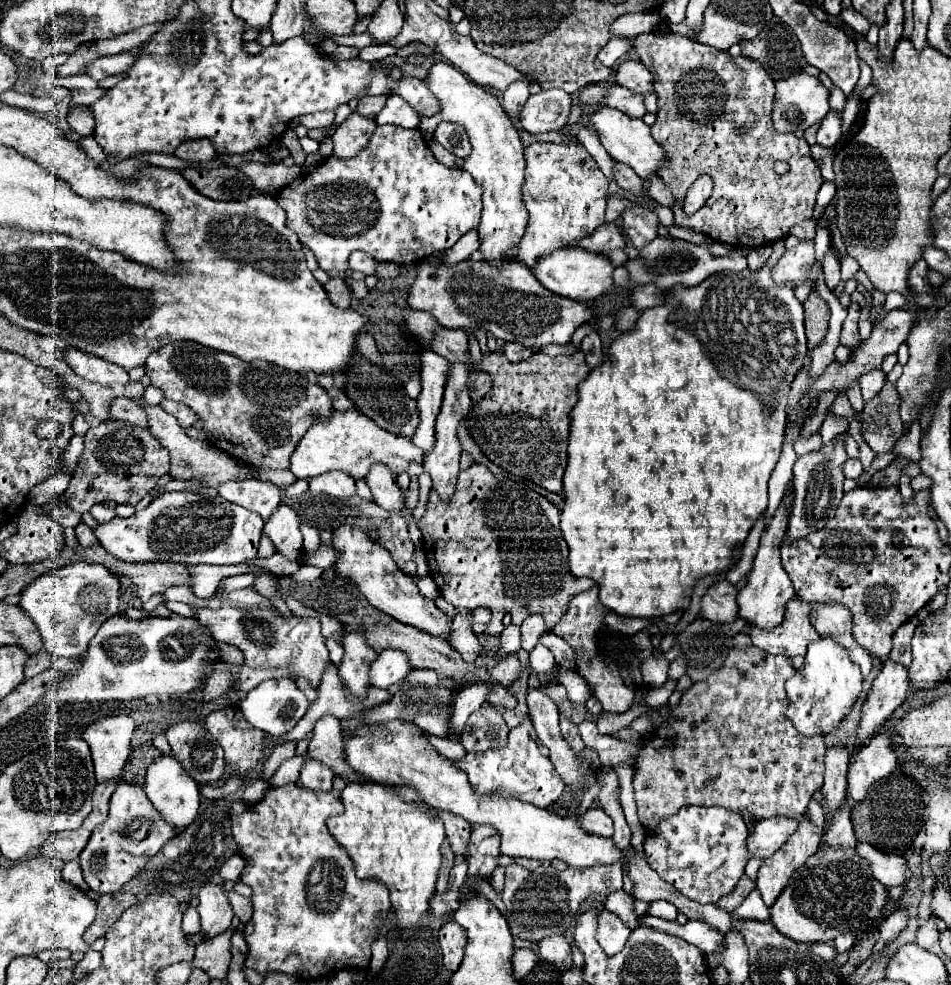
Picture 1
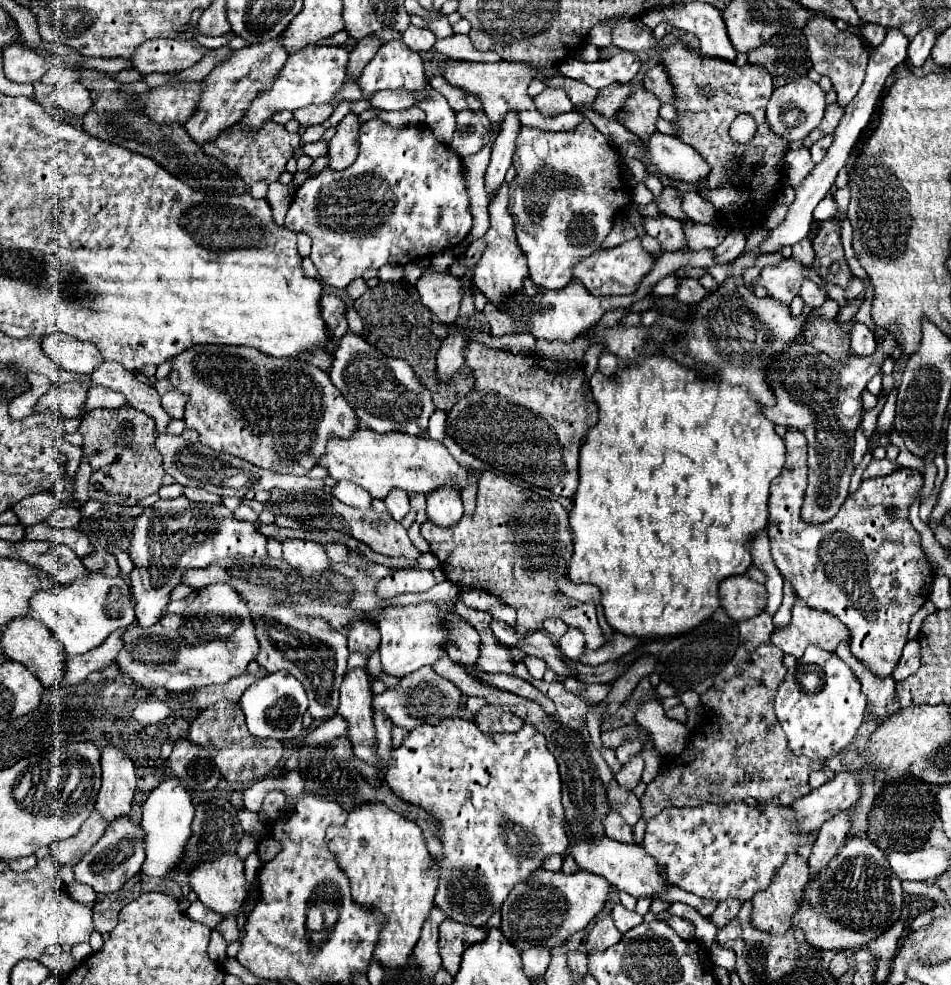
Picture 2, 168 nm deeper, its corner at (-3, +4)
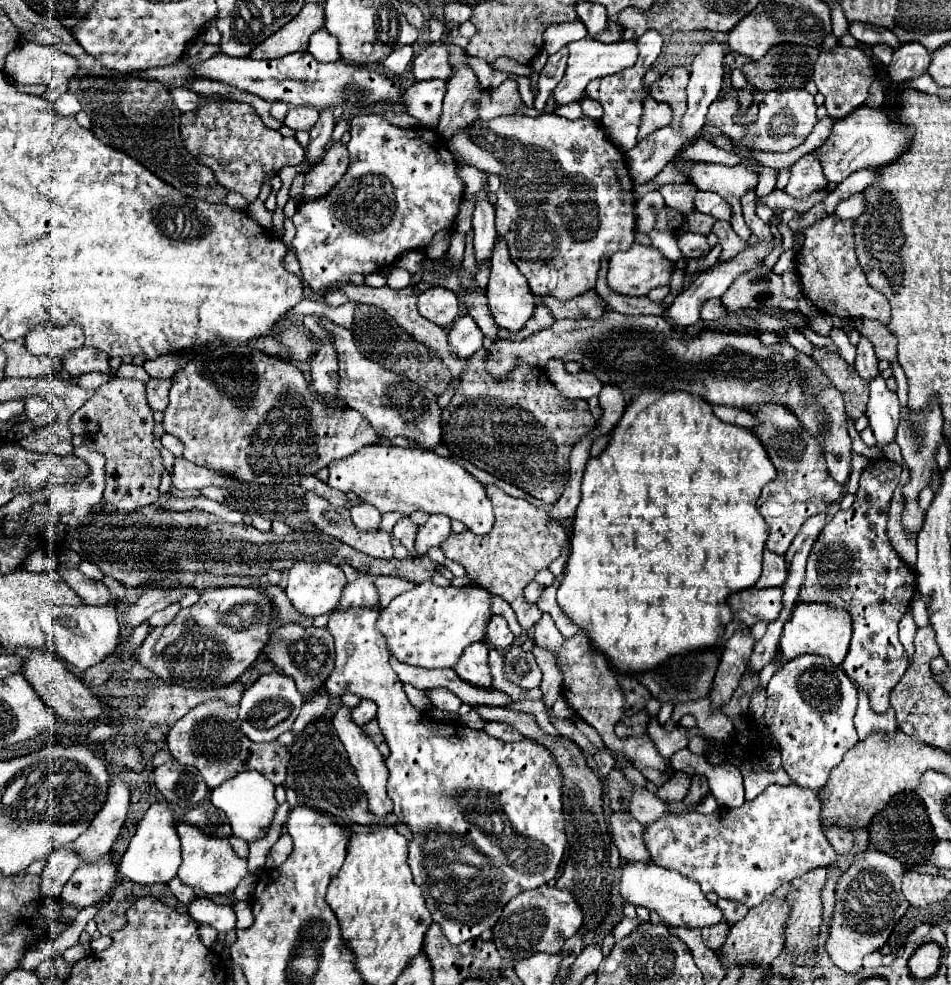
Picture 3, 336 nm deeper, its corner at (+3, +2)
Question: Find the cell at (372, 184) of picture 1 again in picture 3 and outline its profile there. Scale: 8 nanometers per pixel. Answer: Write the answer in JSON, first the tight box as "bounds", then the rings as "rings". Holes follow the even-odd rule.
{"bounds":[293,114,463,294],"rings":[[[371,114],[371,116],[355,116],[351,120],[351,140],[349,140],[349,158],[351,158],[351,164],[345,172],[345,176],[339,180],[339,184],[335,184],[335,188],[331,188],[331,192],[319,200],[303,200],[299,206],[297,206],[297,212],[293,216],[293,222],[297,226],[297,236],[293,240],[293,248],[295,248],[295,254],[299,258],[299,264],[301,264],[301,276],[305,280],[305,284],[309,284],[313,288],[313,292],[317,294],[327,294],[329,288],[333,284],[347,284],[349,282],[349,276],[351,274],[371,274],[371,272],[381,272],[389,266],[393,266],[395,258],[399,254],[405,254],[409,250],[423,250],[427,248],[427,244],[431,244],[431,240],[435,238],[435,232],[451,232],[453,230],[453,224],[455,224],[455,218],[457,218],[457,212],[459,212],[459,204],[463,200],[463,182],[459,180],[457,172],[455,172],[455,158],[451,152],[447,152],[447,144],[445,140],[441,140],[441,136],[431,130],[431,128],[397,128],[397,126],[391,126],[383,116],[379,114]]]}

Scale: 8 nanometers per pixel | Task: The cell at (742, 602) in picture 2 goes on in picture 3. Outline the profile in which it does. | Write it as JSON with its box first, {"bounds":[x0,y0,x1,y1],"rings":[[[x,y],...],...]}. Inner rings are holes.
{"bounds":[727,588,781,626],"rings":[[[747,588],[731,594],[727,604],[733,612],[733,618],[753,626],[757,620],[773,622],[781,612],[781,588]]]}

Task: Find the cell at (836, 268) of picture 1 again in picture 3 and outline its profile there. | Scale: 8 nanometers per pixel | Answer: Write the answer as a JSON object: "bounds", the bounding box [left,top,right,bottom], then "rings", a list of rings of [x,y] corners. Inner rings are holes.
{"bounds":[853,320,897,362],"rings":[[[853,320],[853,326],[861,336],[865,336],[875,346],[879,360],[891,362],[897,358],[897,340],[885,324],[879,324],[877,320],[865,320],[865,322]]]}

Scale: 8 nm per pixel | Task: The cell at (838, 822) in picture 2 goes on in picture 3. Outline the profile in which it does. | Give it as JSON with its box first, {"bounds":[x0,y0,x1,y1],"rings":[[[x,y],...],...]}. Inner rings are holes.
{"bounds":[785,868,827,964],"rings":[[[815,868],[811,872],[805,872],[803,876],[791,882],[791,890],[787,892],[787,902],[791,904],[791,916],[787,920],[785,946],[793,954],[795,964],[815,964],[811,956],[813,956],[817,938],[811,938],[811,936],[817,936],[819,924],[821,924],[821,912],[823,912],[821,910],[821,890],[825,884],[825,874],[827,874],[827,868]]]}

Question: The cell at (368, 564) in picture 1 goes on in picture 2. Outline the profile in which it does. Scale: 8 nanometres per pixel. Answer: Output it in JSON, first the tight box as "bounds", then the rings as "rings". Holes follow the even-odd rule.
{"bounds":[447,620,479,666],"rings":[[[465,620],[461,622],[461,630],[457,630],[457,642],[447,650],[449,658],[461,666],[475,666],[479,658],[479,634]]]}

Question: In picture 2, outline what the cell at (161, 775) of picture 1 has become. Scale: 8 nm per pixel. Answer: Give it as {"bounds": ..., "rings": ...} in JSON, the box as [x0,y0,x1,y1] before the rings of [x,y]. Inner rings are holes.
{"bounds":[141,778,195,876],"rings":[[[167,778],[149,794],[149,798],[143,804],[141,818],[141,828],[145,832],[145,862],[141,866],[141,872],[145,872],[147,876],[165,876],[167,872],[177,868],[185,852],[185,844],[191,838],[193,814],[195,808],[191,804],[191,796],[181,786],[181,782],[177,782],[177,778]]]}

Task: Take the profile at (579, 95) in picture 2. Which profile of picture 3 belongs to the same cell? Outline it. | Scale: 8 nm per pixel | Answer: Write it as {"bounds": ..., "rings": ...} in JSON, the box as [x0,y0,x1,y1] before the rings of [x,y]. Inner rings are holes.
{"bounds":[581,96,603,120],"rings":[[[583,96],[583,100],[581,100],[581,108],[583,108],[583,112],[585,112],[589,118],[601,120],[601,116],[603,116],[601,104],[595,102],[595,100],[591,100],[591,98],[587,98],[587,96]]]}

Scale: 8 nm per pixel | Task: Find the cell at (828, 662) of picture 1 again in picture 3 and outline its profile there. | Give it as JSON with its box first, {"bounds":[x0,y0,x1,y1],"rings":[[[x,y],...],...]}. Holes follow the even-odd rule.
{"bounds":[765,654,857,790],"rings":[[[815,654],[797,656],[769,680],[767,684],[767,710],[765,722],[779,744],[783,768],[791,776],[791,780],[799,786],[819,790],[827,780],[831,770],[841,762],[843,754],[857,744],[857,732],[853,726],[853,716],[857,708],[857,688],[843,672],[841,666],[831,664],[831,660]]]}

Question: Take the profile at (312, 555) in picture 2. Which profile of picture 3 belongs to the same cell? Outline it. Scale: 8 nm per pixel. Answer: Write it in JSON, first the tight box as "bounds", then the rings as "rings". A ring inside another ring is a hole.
{"bounds":[285,562,345,618],"rings":[[[295,562],[285,594],[301,614],[315,618],[337,606],[345,582],[343,570],[335,564]]]}

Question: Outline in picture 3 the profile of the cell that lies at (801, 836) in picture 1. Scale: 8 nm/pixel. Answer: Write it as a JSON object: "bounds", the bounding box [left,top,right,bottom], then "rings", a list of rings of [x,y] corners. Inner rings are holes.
{"bounds":[721,894,791,968],"rings":[[[773,894],[767,896],[759,906],[749,908],[749,914],[731,926],[731,932],[727,936],[727,942],[721,948],[721,962],[723,968],[729,964],[761,964],[769,966],[783,950],[785,946],[785,930],[787,930],[787,916],[791,912],[791,906],[785,898],[775,898]]]}

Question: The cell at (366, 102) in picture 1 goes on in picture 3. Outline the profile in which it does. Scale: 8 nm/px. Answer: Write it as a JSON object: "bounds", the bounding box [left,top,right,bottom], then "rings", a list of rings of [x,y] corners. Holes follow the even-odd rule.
{"bounds":[399,80,447,128],"rings":[[[427,80],[411,84],[399,102],[401,110],[419,120],[427,128],[437,128],[441,116],[441,104],[447,84],[443,80]]]}

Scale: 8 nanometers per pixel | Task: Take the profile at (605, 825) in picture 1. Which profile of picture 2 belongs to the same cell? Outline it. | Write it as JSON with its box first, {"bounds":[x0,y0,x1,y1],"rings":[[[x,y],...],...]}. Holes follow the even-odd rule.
{"bounds":[605,810,635,844],"rings":[[[615,810],[609,812],[609,816],[605,818],[605,834],[611,838],[611,840],[617,840],[617,842],[625,842],[625,844],[635,844],[635,838],[633,838],[633,826],[629,826],[621,814],[617,814]]]}

